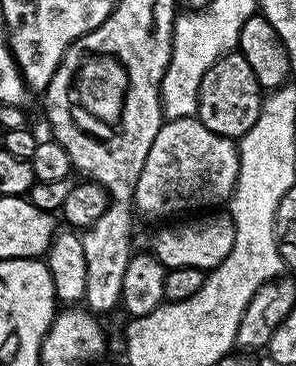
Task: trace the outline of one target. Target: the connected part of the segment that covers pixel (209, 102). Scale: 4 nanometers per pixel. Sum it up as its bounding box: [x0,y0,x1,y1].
[197,52,265,140]

